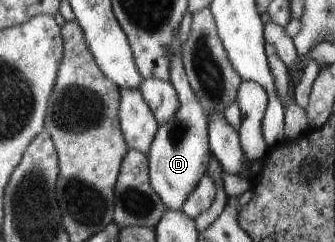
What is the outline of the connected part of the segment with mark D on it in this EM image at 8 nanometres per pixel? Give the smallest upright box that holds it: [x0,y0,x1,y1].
[148,53,210,211]

